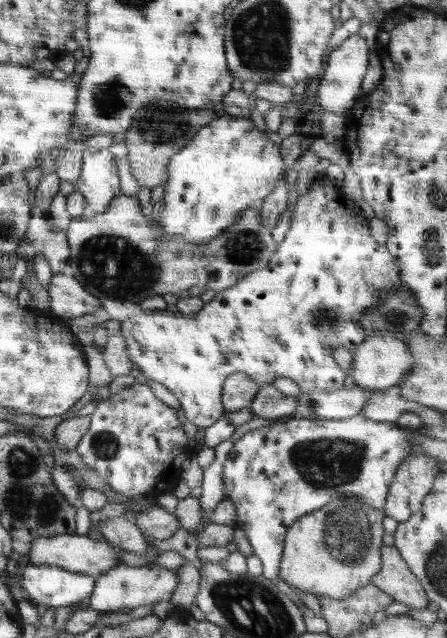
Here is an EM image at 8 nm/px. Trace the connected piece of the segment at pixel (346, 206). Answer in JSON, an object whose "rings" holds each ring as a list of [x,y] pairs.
{"rings":[[[313,184],[311,188],[303,195],[298,197],[297,204],[294,206],[291,213],[291,229],[287,231],[285,239],[281,241],[279,247],[272,258],[268,261],[268,266],[261,271],[253,271],[252,274],[241,278],[236,285],[229,287],[229,290],[217,292],[215,297],[209,303],[205,303],[203,308],[194,315],[184,314],[181,312],[168,312],[167,310],[141,311],[138,310],[135,315],[131,315],[129,319],[120,322],[121,335],[125,337],[125,353],[132,363],[132,367],[138,367],[147,379],[153,379],[162,383],[172,391],[175,397],[180,401],[180,408],[185,412],[185,417],[201,429],[207,429],[213,425],[224,412],[222,404],[222,387],[228,375],[237,372],[245,372],[258,386],[271,384],[274,379],[279,377],[288,377],[293,379],[301,388],[303,393],[313,390],[338,390],[344,386],[344,381],[347,373],[345,373],[339,365],[333,360],[331,355],[331,347],[347,347],[353,351],[365,339],[362,325],[360,325],[361,314],[364,314],[371,307],[377,305],[377,297],[380,295],[389,295],[393,289],[403,287],[404,284],[400,280],[400,271],[396,266],[395,259],[385,249],[383,245],[379,245],[371,235],[369,235],[369,221],[363,217],[361,209],[355,205],[355,201],[351,199],[327,199],[325,197],[325,187],[323,185]]]}

